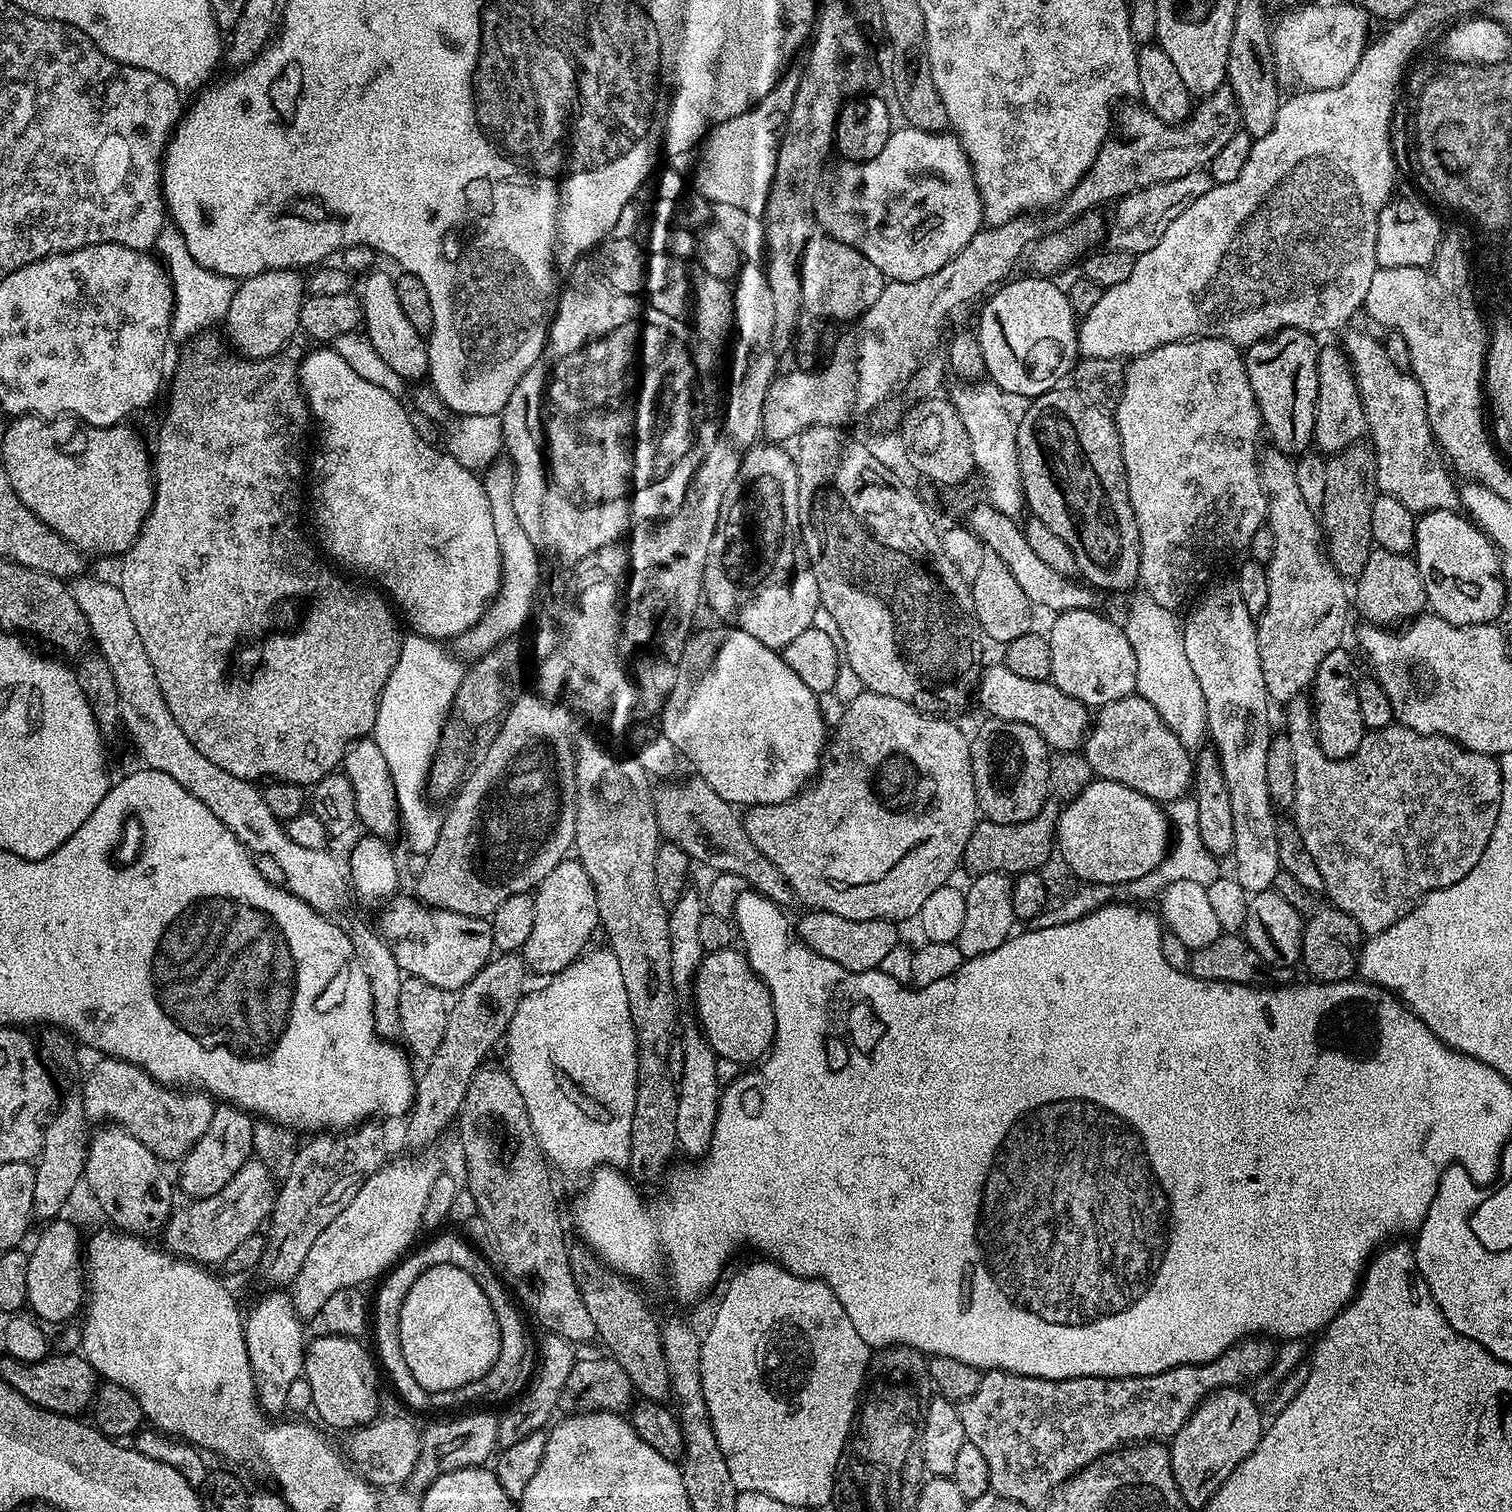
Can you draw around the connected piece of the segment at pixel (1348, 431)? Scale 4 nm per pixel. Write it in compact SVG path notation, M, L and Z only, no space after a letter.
M1328 344L1316 353L1318 362L1318 398L1312 438L1315 447L1324 454L1335 454L1346 450L1351 444L1361 443L1368 431L1362 398L1358 394L1358 382L1352 363L1343 347Z

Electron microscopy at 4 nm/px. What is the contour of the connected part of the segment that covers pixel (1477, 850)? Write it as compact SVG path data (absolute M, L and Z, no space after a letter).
M1304 694L1295 696L1294 699L1288 701L1286 711L1288 711L1286 735L1294 746L1294 782L1296 783L1294 802L1290 809L1291 815L1296 815L1294 823L1302 834L1302 842L1306 842L1306 850L1310 850L1310 858L1314 858L1315 864L1318 865L1318 871L1322 874L1326 896L1332 899L1329 901L1335 907L1356 919L1361 933L1373 934L1394 926L1394 922L1398 922L1407 912L1412 911L1413 902L1423 900L1429 892L1445 888L1466 878L1466 874L1470 874L1470 870L1474 870L1474 866L1478 866L1478 858L1482 858L1482 854L1486 850L1486 842L1490 842L1490 834L1494 834L1494 826L1498 822L1498 806L1502 798L1502 778L1500 777L1500 762L1497 757L1463 748L1458 742L1447 740L1444 736L1423 736L1410 730L1405 724L1393 722L1386 725L1385 728L1372 730L1365 734L1353 756L1348 756L1344 760L1332 760L1320 749L1320 743L1316 741L1314 713L1309 697Z

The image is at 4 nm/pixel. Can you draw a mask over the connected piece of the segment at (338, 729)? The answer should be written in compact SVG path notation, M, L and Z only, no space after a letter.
M201 334L195 337L187 345L187 348L189 347L188 353L181 358L180 365L176 368L176 377L172 380L172 397L168 400L168 413L164 416L164 425L160 428L160 437L156 440L156 448L154 444L152 509L140 527L138 538L129 546L128 551L123 553L121 560L124 561L120 564L118 587L122 590L122 598L126 598L126 606L130 610L130 615L134 617L134 627L138 629L138 638L142 638L142 646L146 646L146 655L150 658L150 666L154 666L156 671L158 686L162 686L162 698L166 698L166 706L170 706L170 714L174 714L174 722L178 722L178 726L182 726L182 734L186 734L186 738L190 738L195 749L204 754L206 758L210 758L215 765L222 766L224 770L228 770L237 778L253 782L264 780L263 782L313 786L328 775L335 773L343 765L344 756L348 753L350 745L355 740L365 739L376 725L380 695L394 670L394 666L398 663L402 631L400 632L399 626L396 625L397 613L390 607L389 601L379 591L376 593L371 592L368 588L355 588L354 585L347 584L342 577L335 576L316 557L315 550L308 545L308 540L304 537L303 530L300 529L300 479L304 476L304 439L308 436L308 424L310 428L310 413L308 400L304 397L304 391L300 389L300 370L297 361L295 359L293 361L287 360L287 355L284 354L267 356L264 360L241 358L231 351L228 351L229 353L224 352L225 345L222 340L222 345L220 345L219 338L212 335L214 334Z

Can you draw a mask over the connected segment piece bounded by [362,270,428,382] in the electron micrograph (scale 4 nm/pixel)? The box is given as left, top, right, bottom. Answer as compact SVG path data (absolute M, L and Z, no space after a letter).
M372 270L363 277L364 292L362 291L362 303L364 305L363 327L366 335L378 350L382 362L394 370L394 374L401 376L406 382L420 382L428 374L428 346L425 337L402 314L402 305L398 302L395 283L389 282L388 276L379 270Z

